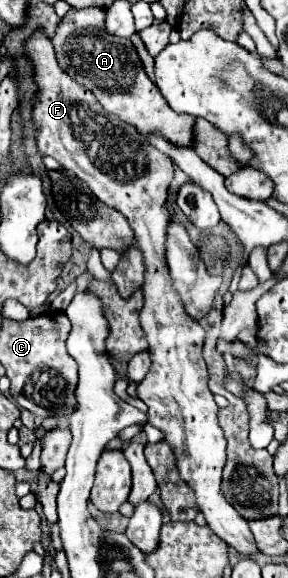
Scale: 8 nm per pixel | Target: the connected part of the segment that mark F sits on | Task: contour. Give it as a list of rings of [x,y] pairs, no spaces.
[[[35,32],[31,36],[27,50],[37,68],[35,82],[39,86],[39,94],[33,118],[39,132],[39,152],[61,162],[89,186],[97,200],[121,212],[135,232],[135,246],[145,256],[147,274],[143,286],[145,306],[141,310],[141,326],[149,342],[151,368],[137,386],[137,396],[149,408],[149,424],[165,432],[165,442],[177,456],[179,474],[193,488],[197,504],[207,518],[207,526],[241,556],[253,556],[259,548],[247,520],[241,518],[221,494],[221,472],[225,466],[227,442],[223,438],[223,430],[217,426],[217,404],[207,386],[207,364],[201,354],[205,330],[185,312],[165,262],[165,238],[169,224],[165,202],[173,180],[173,160],[167,154],[157,152],[157,148],[151,146],[149,140],[133,126],[121,122],[115,114],[105,112],[85,86],[69,78],[57,64],[53,44],[43,32]]]

